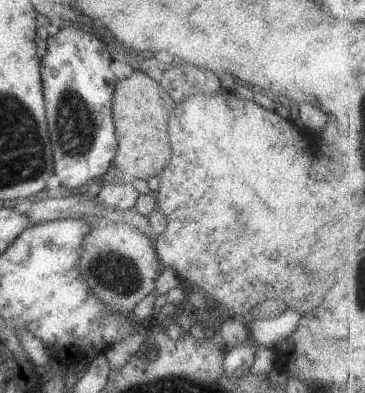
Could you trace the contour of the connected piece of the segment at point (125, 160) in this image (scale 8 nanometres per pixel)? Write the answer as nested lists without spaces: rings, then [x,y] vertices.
[[[134,70],[129,78],[122,78],[116,81],[112,106],[111,112],[117,140],[117,152],[113,156],[112,164],[121,176],[121,179],[130,181],[135,178],[147,179],[158,175],[165,168],[171,156],[167,118],[169,118],[169,114],[173,110],[173,100],[158,82],[149,78],[142,71]]]

